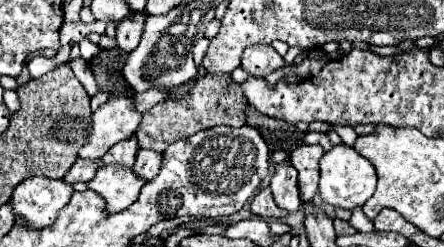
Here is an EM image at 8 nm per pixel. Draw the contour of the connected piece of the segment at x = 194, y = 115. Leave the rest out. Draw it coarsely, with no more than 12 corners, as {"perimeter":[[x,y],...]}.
{"perimeter":[[227,74],[143,114],[141,148],[163,152],[213,126],[241,128],[247,100]]}

